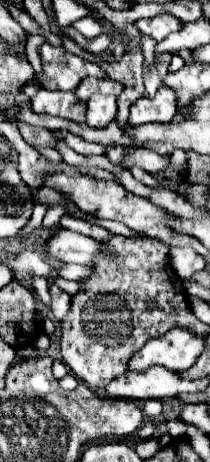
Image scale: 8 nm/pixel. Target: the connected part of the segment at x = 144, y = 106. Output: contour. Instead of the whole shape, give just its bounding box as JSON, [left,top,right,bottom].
[129,85,175,125]

